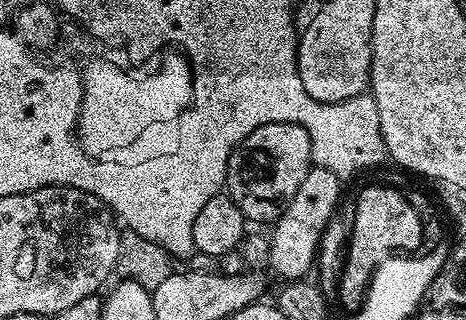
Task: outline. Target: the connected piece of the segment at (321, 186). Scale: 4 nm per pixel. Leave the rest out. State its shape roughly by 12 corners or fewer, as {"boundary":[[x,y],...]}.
{"boundary":[[312,166],[270,228],[266,262],[284,280],[316,266],[340,176]]}

